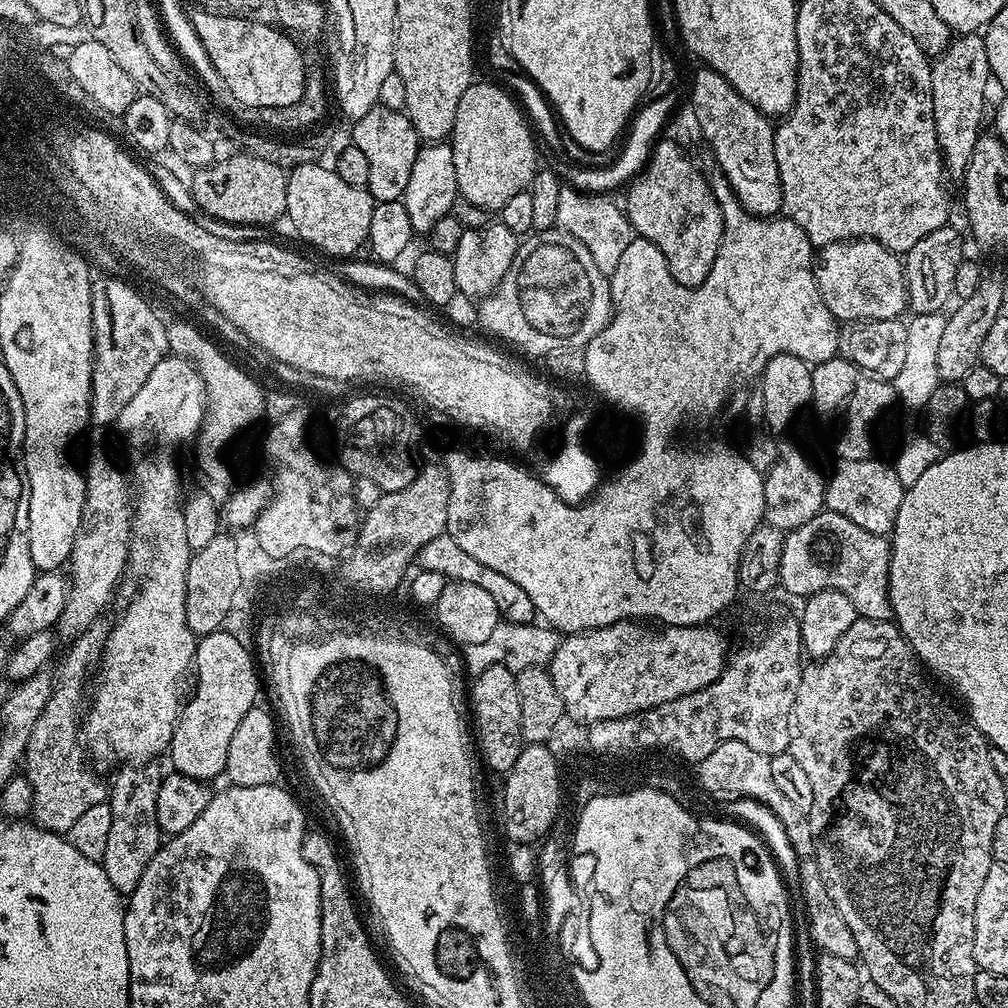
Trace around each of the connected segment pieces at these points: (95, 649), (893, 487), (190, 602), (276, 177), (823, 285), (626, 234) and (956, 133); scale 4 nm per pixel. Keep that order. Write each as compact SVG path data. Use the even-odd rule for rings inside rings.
M93 626L83 636L71 641L69 648L72 649L65 654L60 669L54 672L54 687L46 702L46 710L42 710L38 722L34 722L34 730L30 730L30 738L24 751L22 772L33 790L30 816L36 827L45 828L48 832L67 834L70 826L74 826L74 821L84 811L90 810L90 806L105 803L110 796L109 785L103 784L92 773L93 765L86 759L85 749L82 747L80 699L83 696L85 699L86 689L90 684L88 671L91 668L93 671L102 648L102 632L98 629L99 627Z
M841 459L840 465L833 470L832 477L827 477L824 486L824 508L850 518L850 522L858 522L862 530L870 530L874 534L887 537L896 525L898 506L902 506L906 490L902 482L898 482L895 467L891 463L883 464L876 459Z
M219 532L204 548L193 553L185 576L187 625L202 638L219 631L225 625L225 620L241 593L240 586L244 584L237 565L236 540L225 533Z
M232 154L229 160L217 159L208 168L197 168L191 173L190 189L192 204L200 207L205 217L212 217L224 223L252 224L271 226L276 219L287 213L286 190L288 189L288 172L258 158L247 154Z
M843 240L819 249L816 285L837 321L894 320L908 308L908 287L901 257L877 240Z
M561 187L558 194L556 222L563 231L578 238L578 242L582 242L586 250L590 250L601 272L611 274L614 266L618 266L626 246L630 246L630 242L634 239L634 233L625 209L621 205L619 208L614 201L607 199L610 198L604 194L585 194L574 187Z
M960 34L953 39L945 52L931 61L932 65L932 101L934 102L934 126L938 134L940 151L944 161L944 170L949 177L963 177L968 169L970 158L974 154L974 146L982 134L980 123L984 120L984 91L990 84L988 59L984 49L984 37L980 34Z

